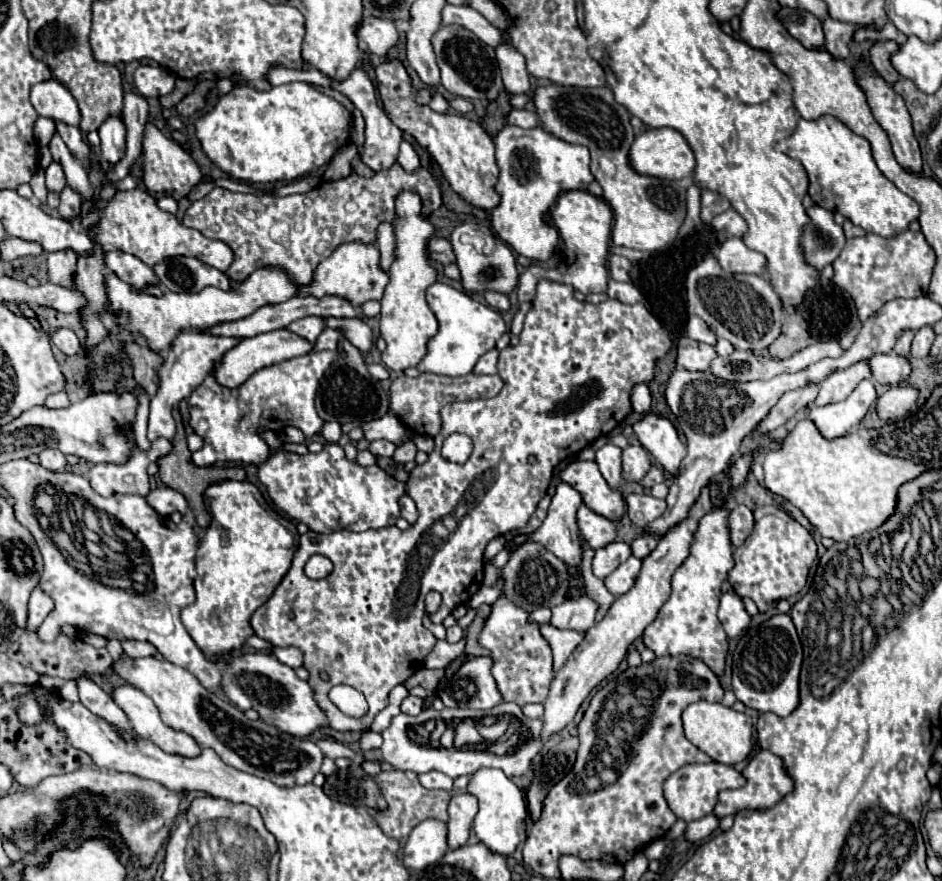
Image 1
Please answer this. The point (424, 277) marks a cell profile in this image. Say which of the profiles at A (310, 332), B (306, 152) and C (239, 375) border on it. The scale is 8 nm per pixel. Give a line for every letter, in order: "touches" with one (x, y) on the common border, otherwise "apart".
A: apart
B: apart
C: apart

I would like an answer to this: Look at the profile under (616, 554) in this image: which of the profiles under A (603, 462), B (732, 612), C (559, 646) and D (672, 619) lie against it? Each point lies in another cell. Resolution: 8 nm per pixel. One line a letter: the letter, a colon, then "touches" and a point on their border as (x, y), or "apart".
A: apart
B: apart
C: apart
D: apart

